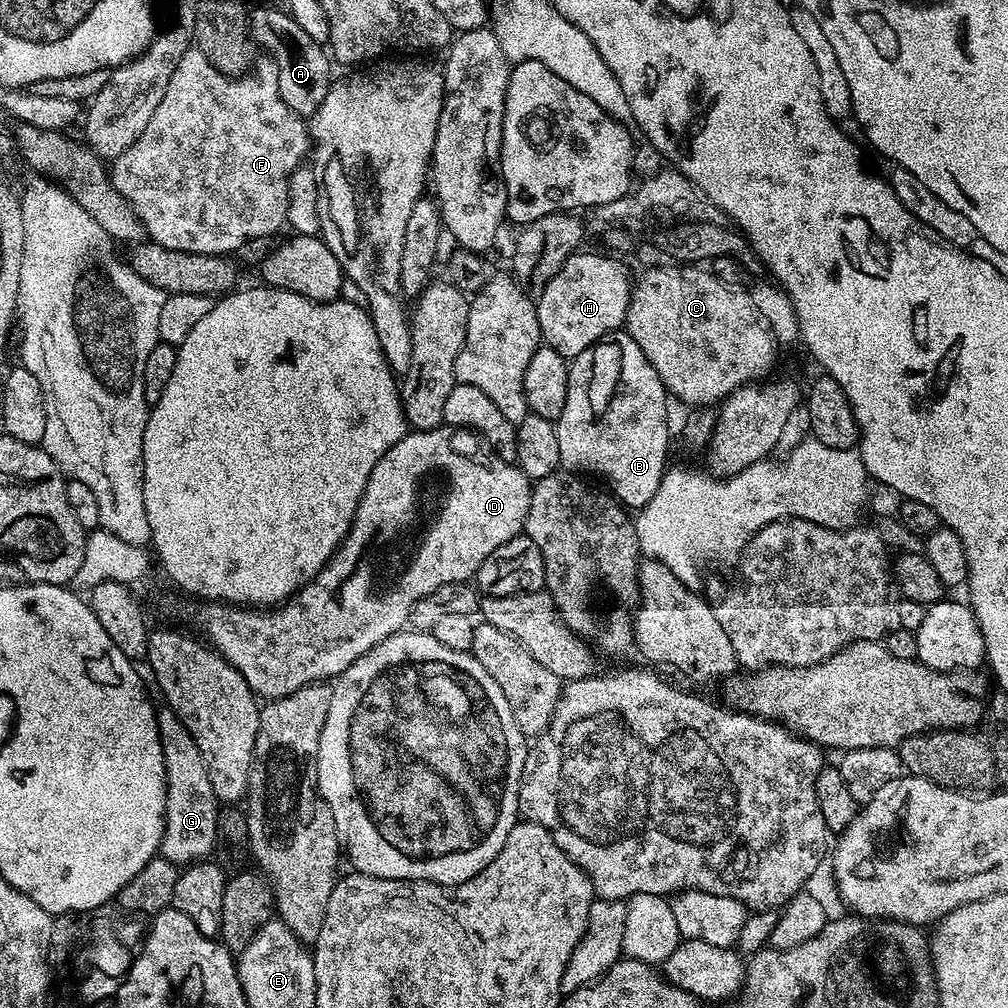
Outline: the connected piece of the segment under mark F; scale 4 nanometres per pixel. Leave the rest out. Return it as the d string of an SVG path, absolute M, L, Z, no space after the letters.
M193 46L186 50L174 70L173 77L158 105L158 110L146 125L141 136L120 157L114 160L110 168L112 185L132 204L134 214L144 223L147 239L154 244L161 244L166 250L178 250L190 254L210 254L211 256L227 256L263 235L276 236L279 228L285 227L288 219L288 180L296 169L305 163L310 152L310 128L305 117L299 116L286 102L282 102L282 94L278 90L278 66L271 55L264 54L252 64L251 69L240 76L227 76L220 73L206 60L206 56Z

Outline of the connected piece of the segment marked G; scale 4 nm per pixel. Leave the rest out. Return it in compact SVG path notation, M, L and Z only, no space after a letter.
M164 706L157 711L156 725L164 755L166 778L164 829L159 855L174 866L192 866L197 862L207 861L213 855L216 846L218 801L210 786L210 778L206 774L200 751L171 708Z

